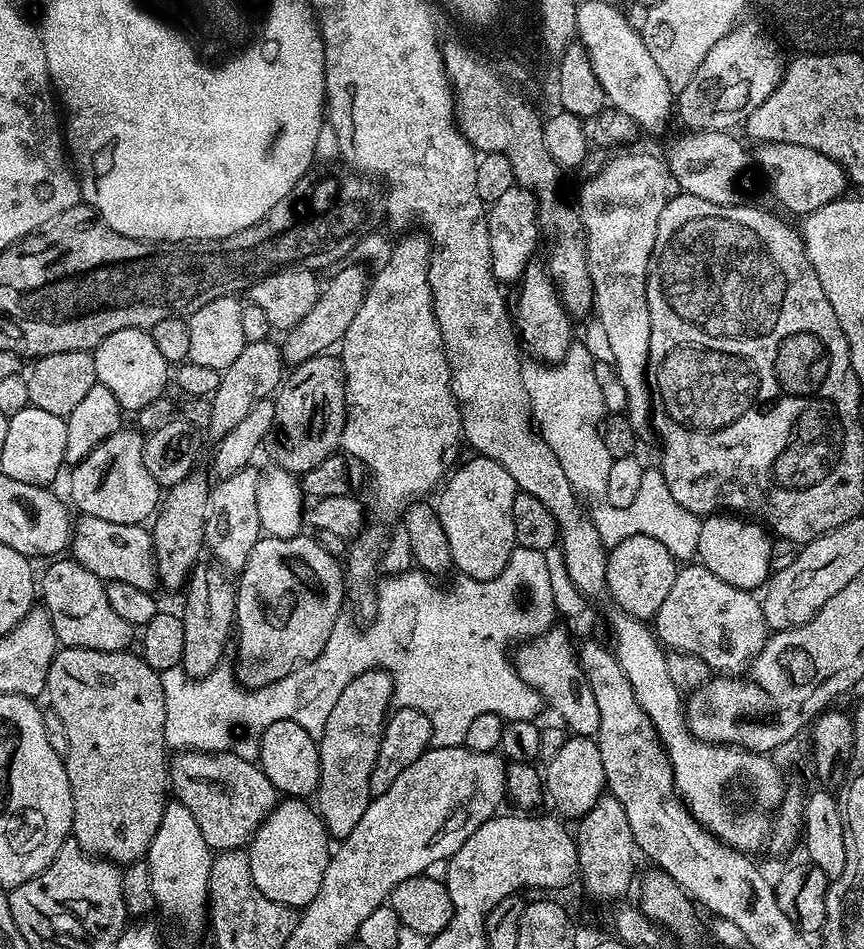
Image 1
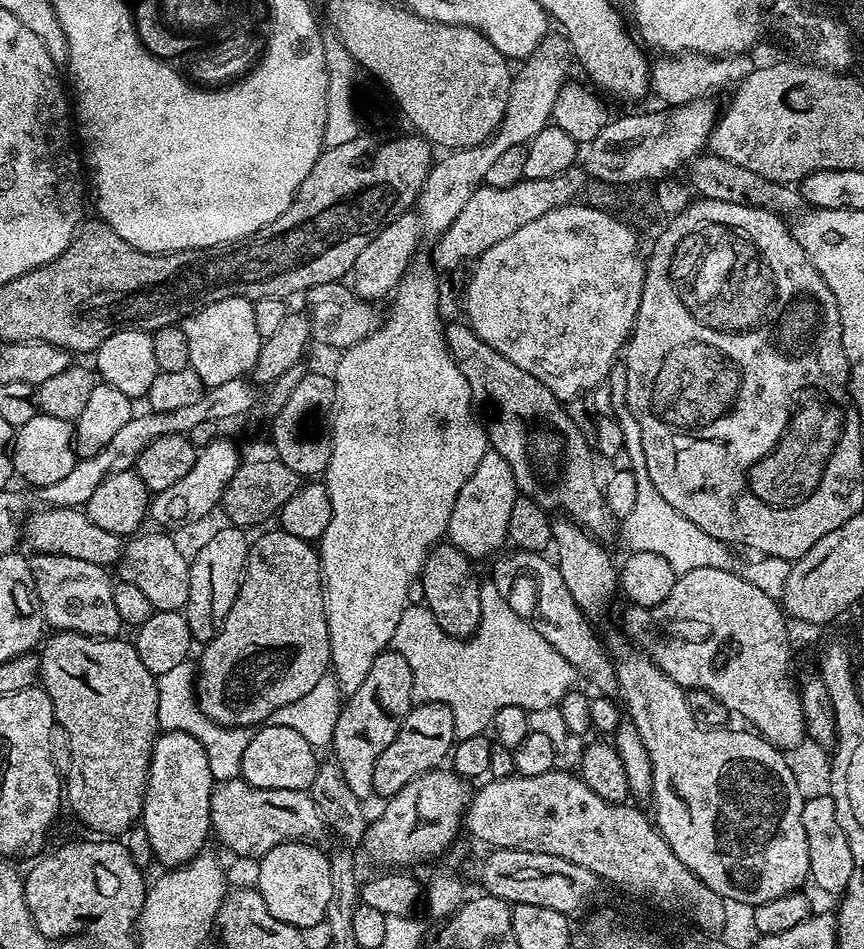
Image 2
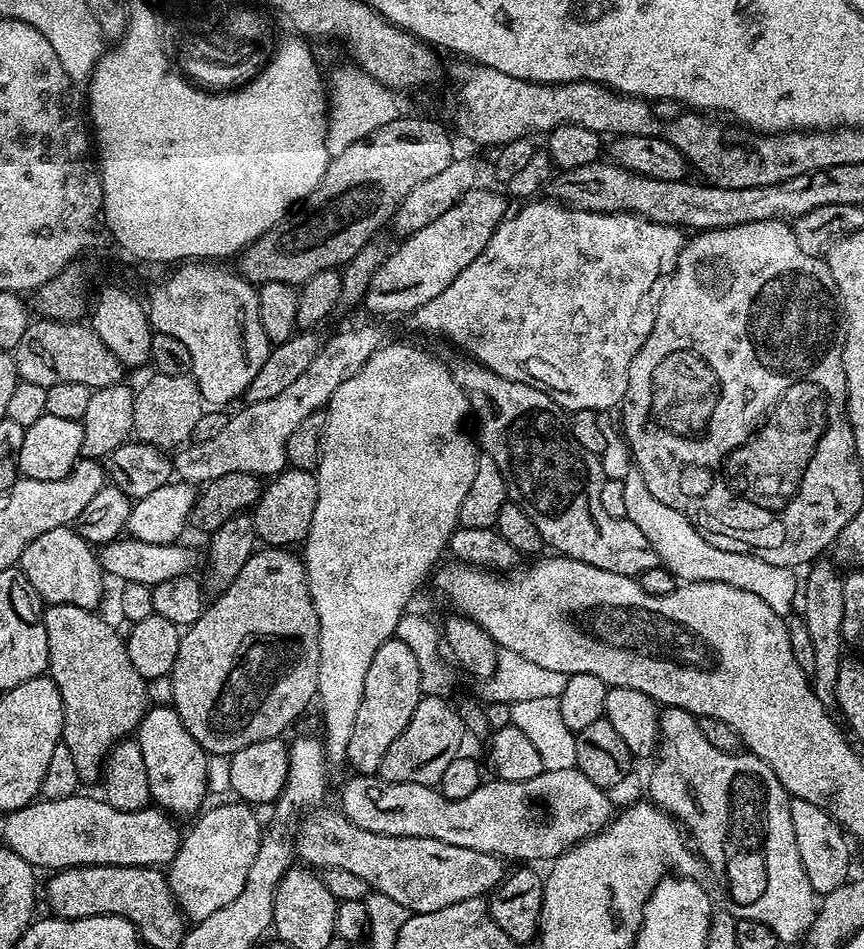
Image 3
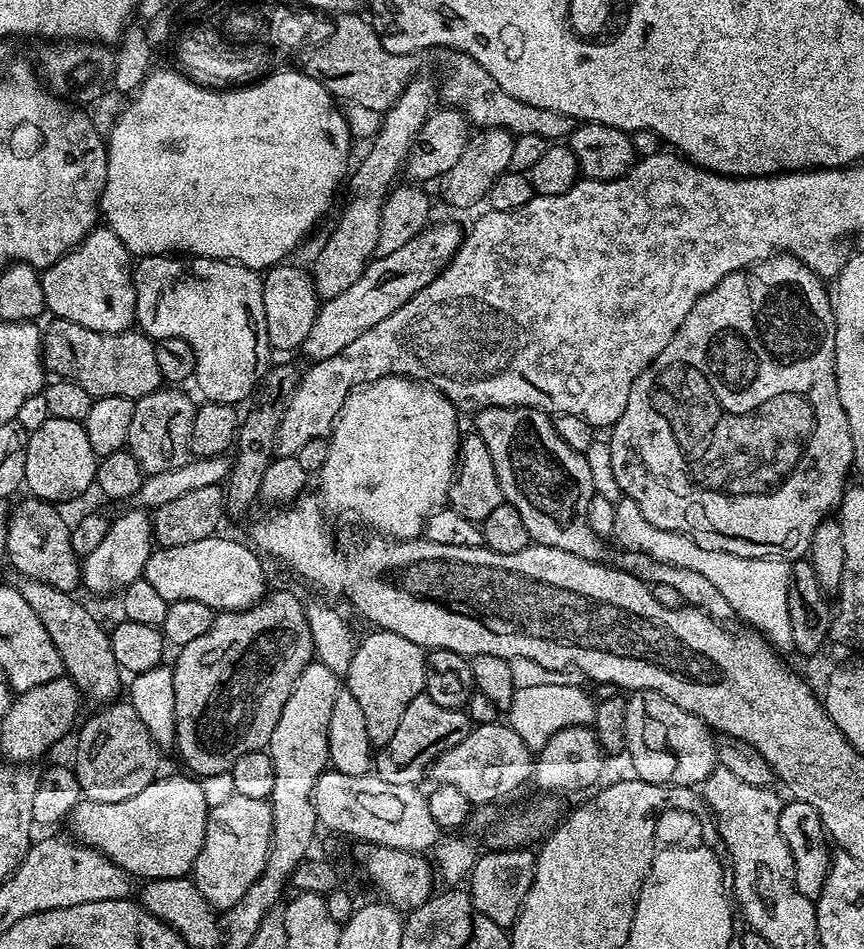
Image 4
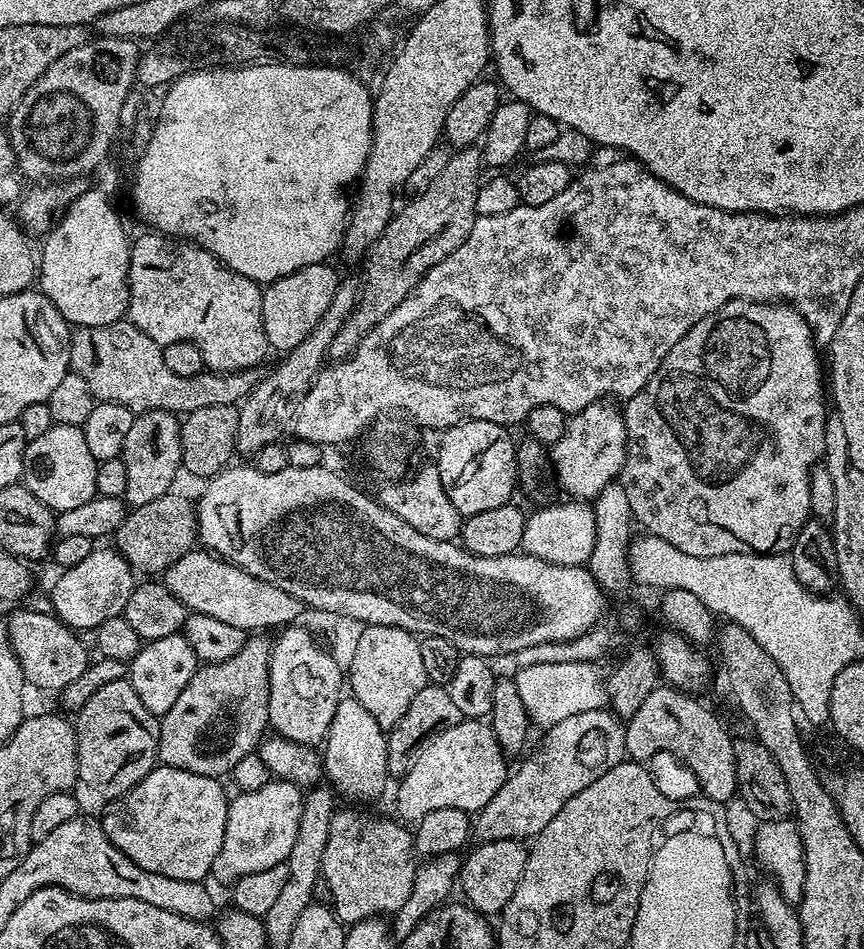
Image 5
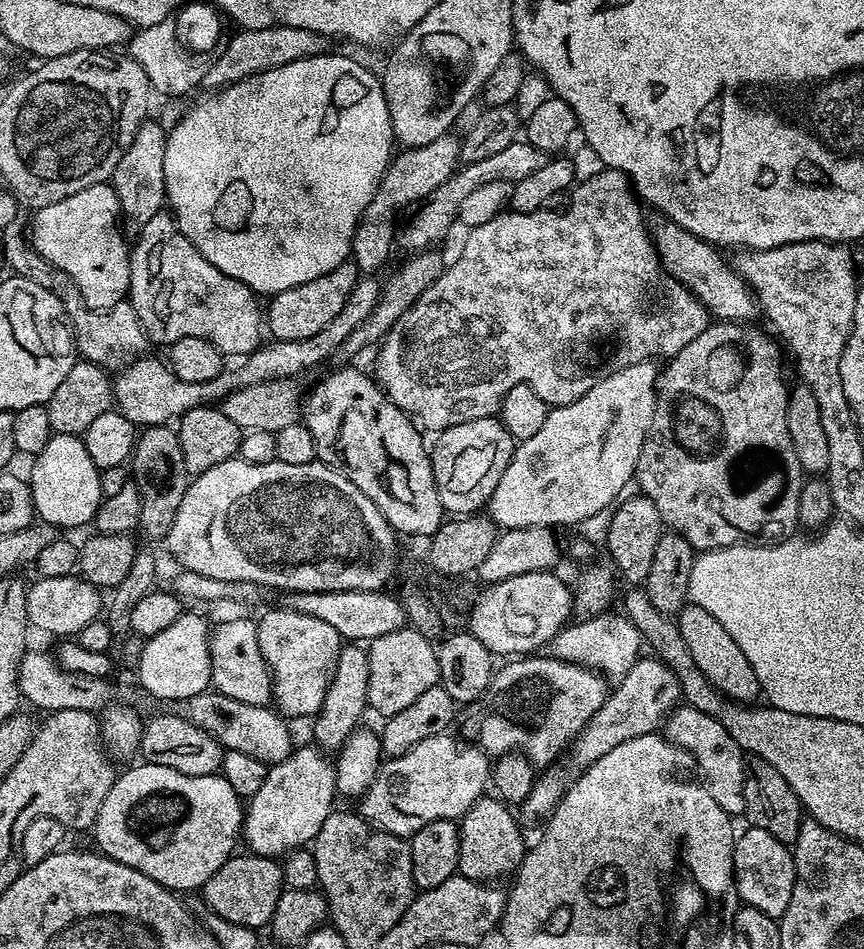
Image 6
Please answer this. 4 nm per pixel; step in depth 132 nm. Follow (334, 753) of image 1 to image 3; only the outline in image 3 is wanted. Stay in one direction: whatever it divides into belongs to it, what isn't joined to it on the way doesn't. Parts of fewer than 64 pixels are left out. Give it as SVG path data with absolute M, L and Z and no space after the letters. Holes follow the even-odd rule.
M395 638L378 646L378 654L374 654L374 662L370 662L370 670L366 674L362 706L358 706L358 719L350 737L347 767L353 768L353 773L361 776L376 776L379 773L386 750L390 750L394 738L406 730L406 722L410 722L421 695L420 667L418 658L414 658L414 650L410 650L406 642Z

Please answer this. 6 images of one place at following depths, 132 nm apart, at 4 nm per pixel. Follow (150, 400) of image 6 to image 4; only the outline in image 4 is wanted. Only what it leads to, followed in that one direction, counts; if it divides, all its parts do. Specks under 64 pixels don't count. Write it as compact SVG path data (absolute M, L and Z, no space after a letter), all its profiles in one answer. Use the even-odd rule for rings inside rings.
M53 319L51 323L42 332L42 351L44 367L53 377L78 382L94 398L125 396L133 402L162 387L152 337L139 330L95 332L69 320Z

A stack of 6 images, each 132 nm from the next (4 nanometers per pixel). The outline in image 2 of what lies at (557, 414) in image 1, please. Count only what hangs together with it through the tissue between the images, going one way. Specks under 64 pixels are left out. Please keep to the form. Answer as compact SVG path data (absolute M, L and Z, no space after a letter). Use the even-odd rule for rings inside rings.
M628 442L624 445L623 455L628 456L627 467L632 470L637 482L638 494L635 499L634 510L622 520L618 532L629 544L632 552L649 552L666 558L670 566L678 574L698 570L699 568L713 568L714 570L733 571L737 567L736 556L731 547L721 540L710 538L706 530L694 526L690 518L678 514L658 490L654 490L654 482L650 482L650 474L646 474L646 454L642 454L642 446L638 442Z

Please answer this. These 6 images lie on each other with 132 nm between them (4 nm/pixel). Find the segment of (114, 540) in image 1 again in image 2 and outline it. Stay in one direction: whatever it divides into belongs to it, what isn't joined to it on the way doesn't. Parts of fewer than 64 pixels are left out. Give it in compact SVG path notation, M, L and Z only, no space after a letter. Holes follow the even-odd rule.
M155 531L133 535L123 545L118 561L119 579L125 584L138 586L138 590L142 590L146 598L150 598L155 611L178 612L186 606L190 594L190 560L182 557L167 531Z

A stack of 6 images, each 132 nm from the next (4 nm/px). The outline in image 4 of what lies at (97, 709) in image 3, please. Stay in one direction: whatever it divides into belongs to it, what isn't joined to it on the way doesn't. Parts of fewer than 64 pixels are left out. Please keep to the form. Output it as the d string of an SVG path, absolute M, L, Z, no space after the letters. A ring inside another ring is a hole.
M23 578L15 581L14 587L30 602L30 610L38 614L42 626L50 634L50 642L58 650L58 654L64 663L64 671L68 679L76 684L81 697L93 700L94 705L104 706L115 701L121 695L120 676L122 669L114 658L114 650L110 646L110 632L103 628L92 617L92 612L84 604L79 604L77 598L71 592L63 592L54 586L46 586L46 582L34 582Z

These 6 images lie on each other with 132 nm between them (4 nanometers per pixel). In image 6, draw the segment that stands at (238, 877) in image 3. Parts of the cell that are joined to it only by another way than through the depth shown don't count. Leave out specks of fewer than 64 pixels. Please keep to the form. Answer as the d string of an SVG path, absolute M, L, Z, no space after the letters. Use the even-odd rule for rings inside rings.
M315 746L309 748L297 747L285 761L271 765L266 774L266 782L262 782L258 794L254 794L246 804L244 823L242 825L243 843L248 843L247 851L257 856L283 857L295 848L308 846L313 843L322 824L334 811L332 799L337 799L336 774L331 759L321 749Z

